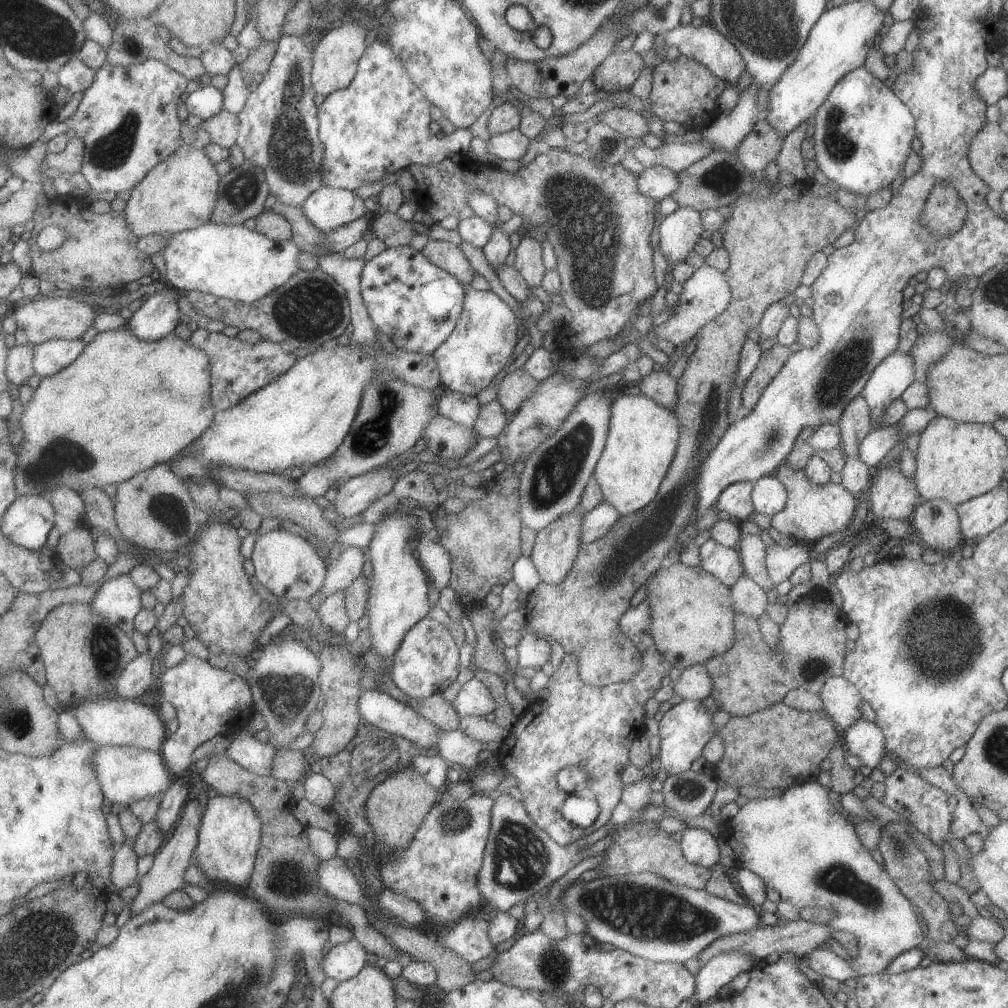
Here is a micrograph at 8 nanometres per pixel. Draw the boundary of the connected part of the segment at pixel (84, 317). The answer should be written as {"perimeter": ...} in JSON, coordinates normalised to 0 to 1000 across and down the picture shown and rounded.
{"perimeter":[[[73,291],[68,294],[42,295],[38,294],[25,304],[11,306],[9,313],[15,318],[17,326],[23,327],[27,339],[35,343],[50,336],[79,336],[84,328],[91,323],[93,319],[94,305],[74,298]]]}

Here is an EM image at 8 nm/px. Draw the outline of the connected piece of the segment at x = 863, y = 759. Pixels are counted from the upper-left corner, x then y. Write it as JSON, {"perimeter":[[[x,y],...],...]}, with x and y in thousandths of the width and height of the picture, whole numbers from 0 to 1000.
{"perimeter":[[[851,713],[833,727],[834,738],[839,748],[847,749],[854,759],[870,762],[874,752],[879,749],[877,731],[866,715]]]}

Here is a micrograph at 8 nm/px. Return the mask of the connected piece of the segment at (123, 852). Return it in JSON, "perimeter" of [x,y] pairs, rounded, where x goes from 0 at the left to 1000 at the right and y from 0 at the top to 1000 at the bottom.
{"perimeter":[[[125,835],[115,840],[110,853],[109,873],[116,883],[124,882],[137,873],[136,852],[131,839]]]}

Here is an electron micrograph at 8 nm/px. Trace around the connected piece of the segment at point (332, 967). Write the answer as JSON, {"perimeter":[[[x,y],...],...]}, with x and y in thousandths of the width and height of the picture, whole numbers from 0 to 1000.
{"perimeter":[[[352,930],[345,935],[330,938],[319,950],[318,963],[323,970],[328,970],[334,975],[345,972],[363,957],[362,944]]]}

